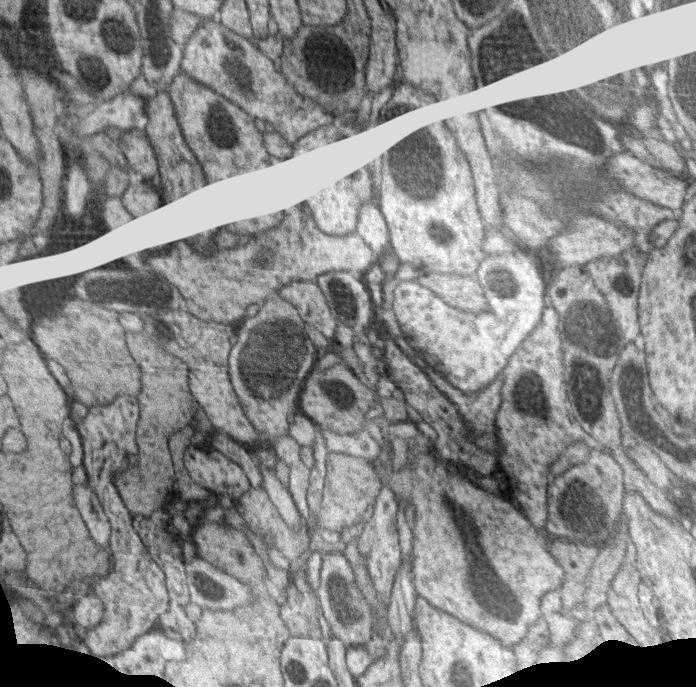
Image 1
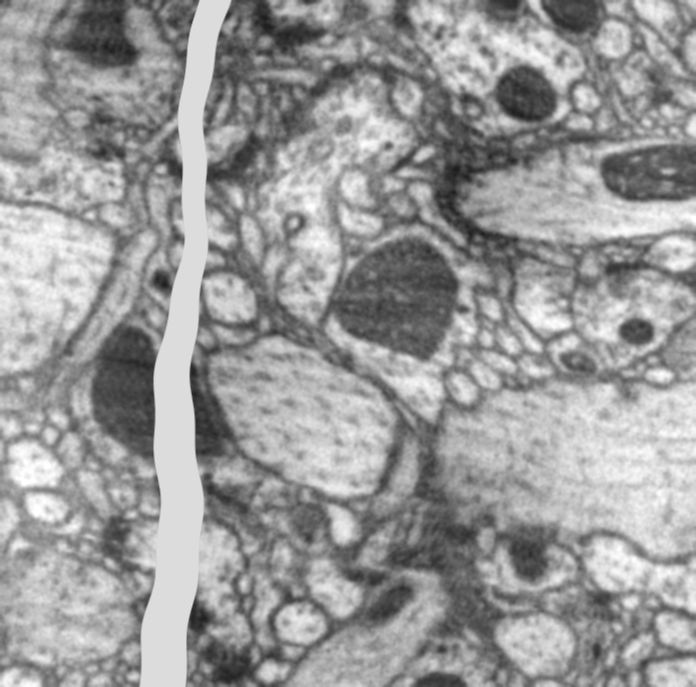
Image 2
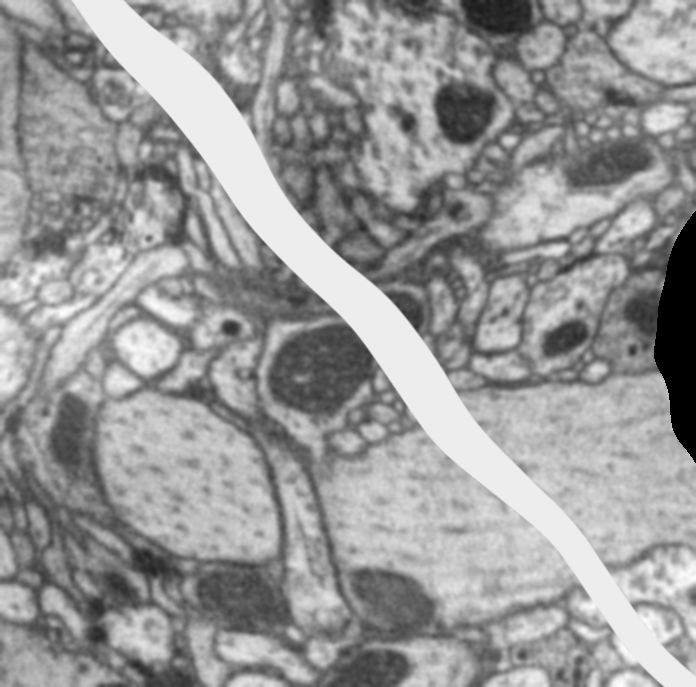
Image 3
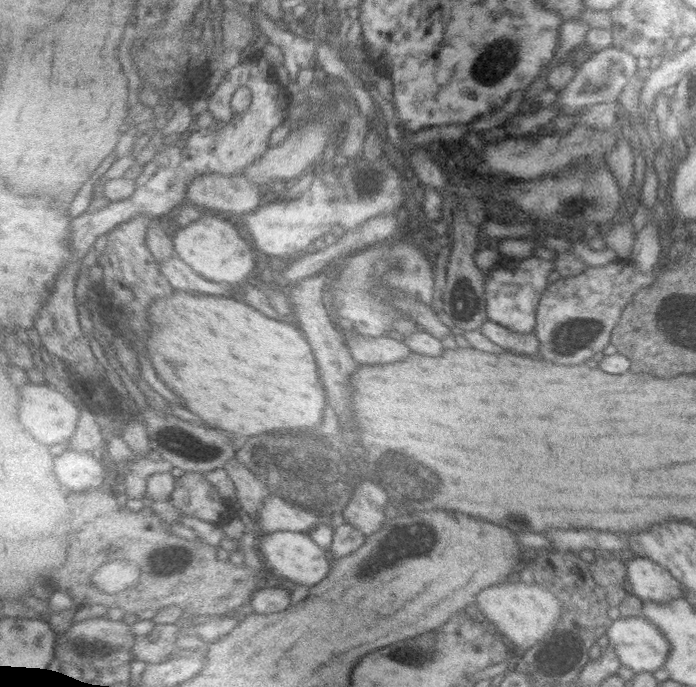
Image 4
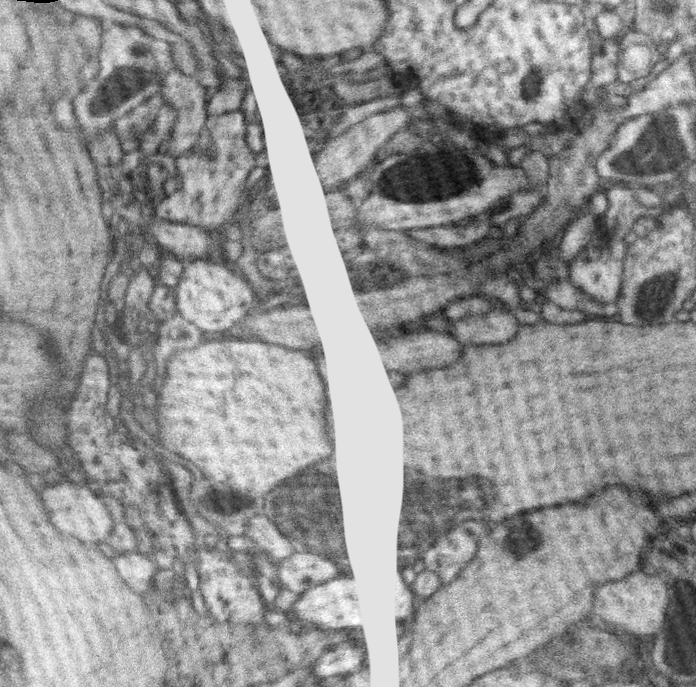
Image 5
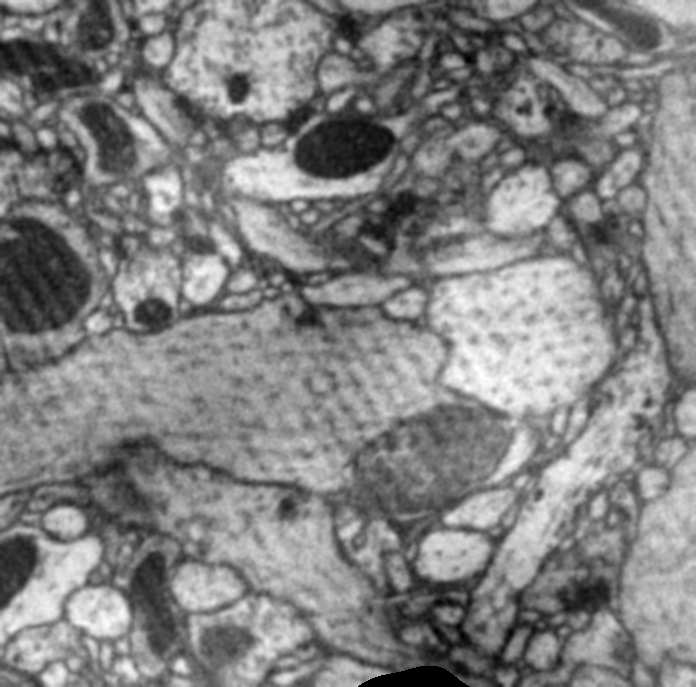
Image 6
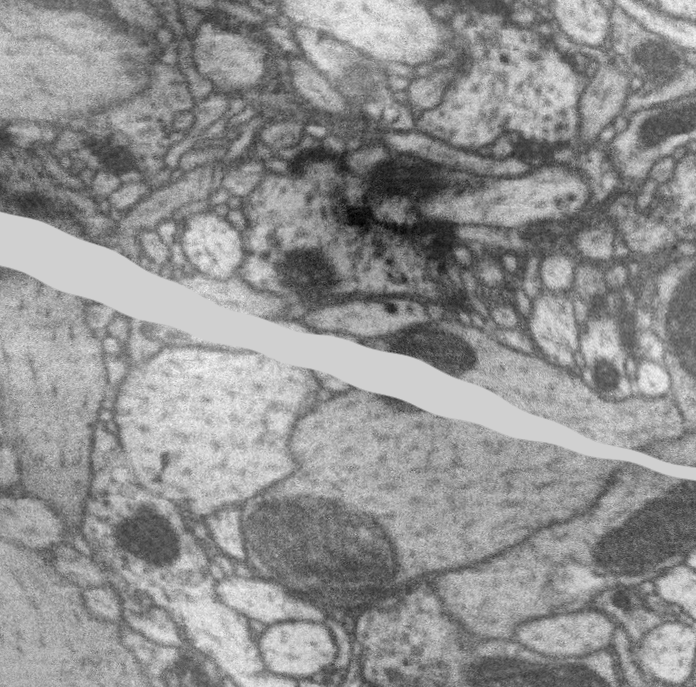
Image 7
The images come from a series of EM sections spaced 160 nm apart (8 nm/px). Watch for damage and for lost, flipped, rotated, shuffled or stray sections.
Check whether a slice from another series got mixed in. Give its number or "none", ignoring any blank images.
1

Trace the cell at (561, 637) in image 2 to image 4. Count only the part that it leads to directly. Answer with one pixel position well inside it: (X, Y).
(522, 613)

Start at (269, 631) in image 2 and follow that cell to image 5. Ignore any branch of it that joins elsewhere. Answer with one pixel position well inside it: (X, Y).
(260, 528)

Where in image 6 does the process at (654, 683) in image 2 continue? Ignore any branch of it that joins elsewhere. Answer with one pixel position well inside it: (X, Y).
(100, 611)

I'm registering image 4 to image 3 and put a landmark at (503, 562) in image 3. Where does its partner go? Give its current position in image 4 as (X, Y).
(534, 475)

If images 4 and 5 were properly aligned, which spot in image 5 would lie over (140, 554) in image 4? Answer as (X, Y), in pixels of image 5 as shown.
(212, 640)

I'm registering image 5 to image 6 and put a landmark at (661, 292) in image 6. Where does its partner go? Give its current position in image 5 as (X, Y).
(81, 380)

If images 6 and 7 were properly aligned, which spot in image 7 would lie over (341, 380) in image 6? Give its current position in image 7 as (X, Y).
(423, 454)

